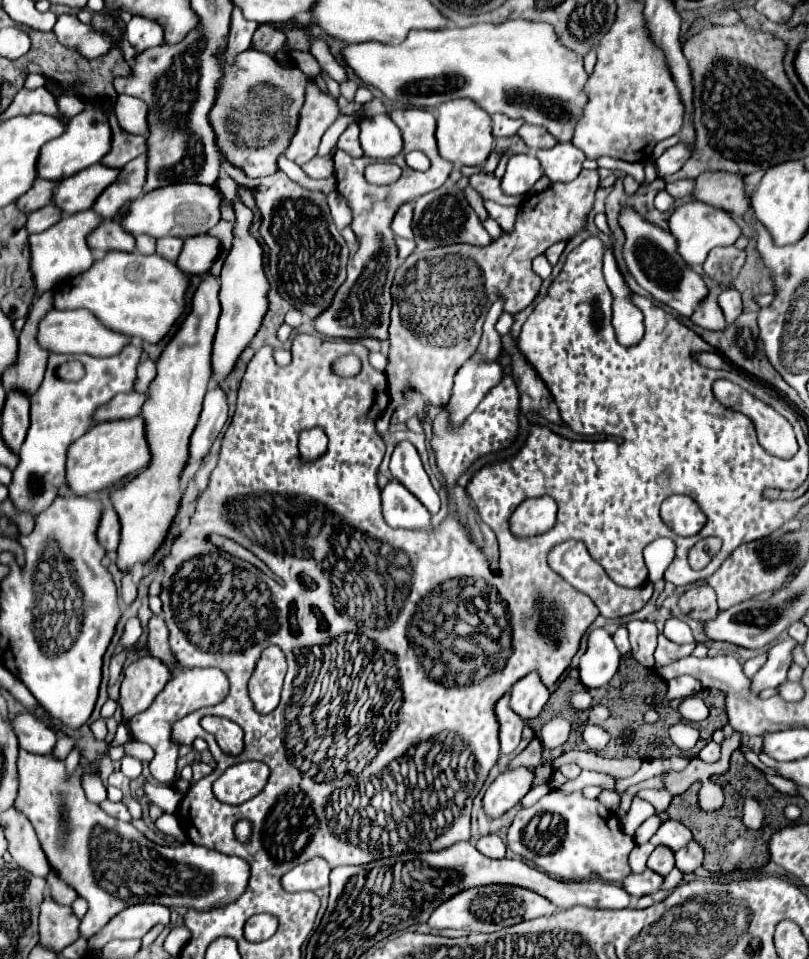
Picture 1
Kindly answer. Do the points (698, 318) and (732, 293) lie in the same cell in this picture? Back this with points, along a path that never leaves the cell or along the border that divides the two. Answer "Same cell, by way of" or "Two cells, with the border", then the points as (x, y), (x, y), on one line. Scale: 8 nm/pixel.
Two cells, with the border (716, 298), (718, 306), (720, 306), (720, 308), (722, 309), (726, 322), (729, 325)

